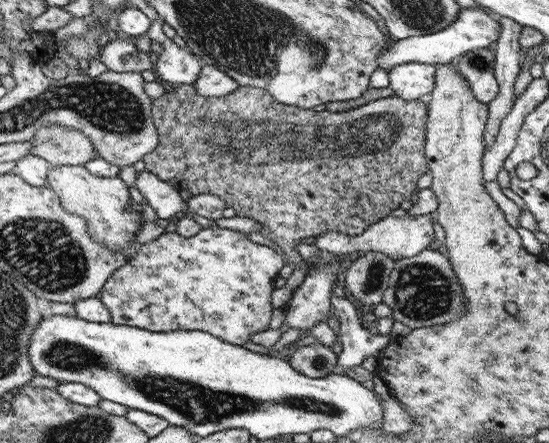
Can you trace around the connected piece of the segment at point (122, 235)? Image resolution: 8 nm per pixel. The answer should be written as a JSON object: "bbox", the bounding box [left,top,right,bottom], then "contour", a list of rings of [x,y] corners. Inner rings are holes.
{"bbox":[47,165,143,251],"contour":[[[68,165],[51,167],[47,173],[48,187],[60,197],[65,211],[85,220],[87,233],[98,243],[104,243],[110,251],[122,251],[134,243],[136,233],[143,227],[143,219],[137,211],[128,208],[129,187],[118,176],[100,177],[92,174],[86,166]]]}

